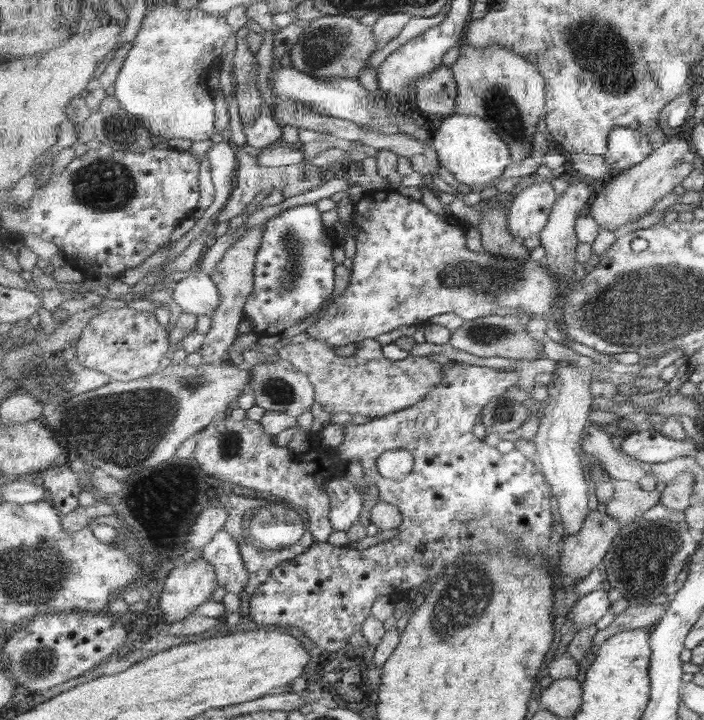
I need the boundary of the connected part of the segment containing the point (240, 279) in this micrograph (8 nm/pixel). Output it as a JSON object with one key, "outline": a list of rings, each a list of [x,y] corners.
{"outline":[[[265,224],[256,225],[245,231],[224,253],[222,259],[217,263],[211,272],[211,278],[216,281],[221,292],[221,305],[212,317],[211,330],[206,333],[206,341],[200,351],[203,362],[207,364],[221,364],[227,359],[227,352],[235,338],[240,335],[239,324],[243,322],[245,302],[254,289],[254,270],[259,246],[263,242]]]}

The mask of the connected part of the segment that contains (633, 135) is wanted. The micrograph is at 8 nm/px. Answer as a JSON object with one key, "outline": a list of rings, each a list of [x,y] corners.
{"outline":[[[617,127],[611,131],[605,160],[616,173],[633,168],[663,146],[667,137],[662,127]]]}

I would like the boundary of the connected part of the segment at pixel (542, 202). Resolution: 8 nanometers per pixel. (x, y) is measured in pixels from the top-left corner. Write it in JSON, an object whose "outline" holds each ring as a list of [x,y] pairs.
{"outline":[[[550,180],[520,190],[508,203],[511,233],[519,239],[541,236],[550,222],[559,194]]]}

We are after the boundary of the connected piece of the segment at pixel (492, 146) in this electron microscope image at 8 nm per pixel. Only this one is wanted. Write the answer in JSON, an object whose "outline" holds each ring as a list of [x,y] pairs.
{"outline":[[[458,112],[442,120],[430,138],[437,151],[441,167],[453,174],[459,183],[467,186],[488,187],[497,181],[513,162],[511,149],[506,140],[487,120],[478,116],[462,115]]]}

